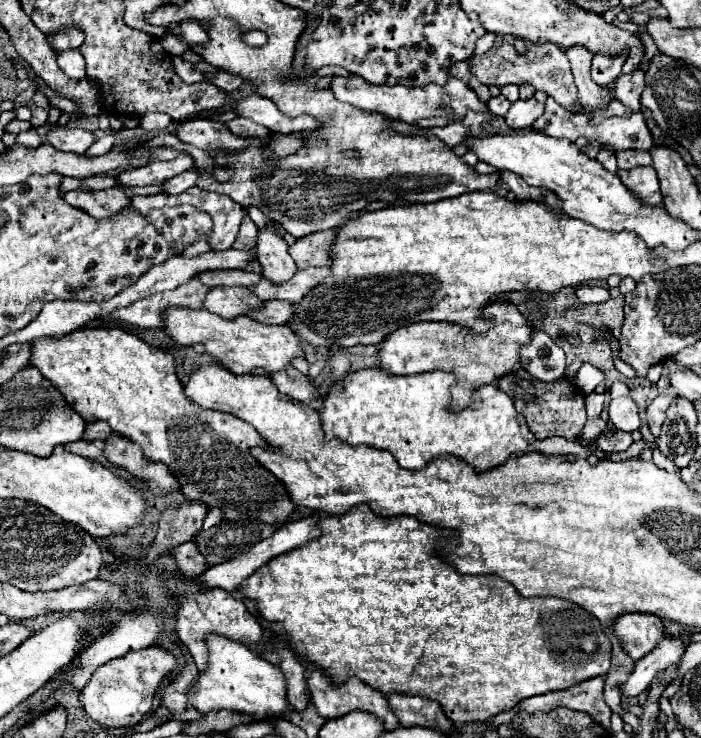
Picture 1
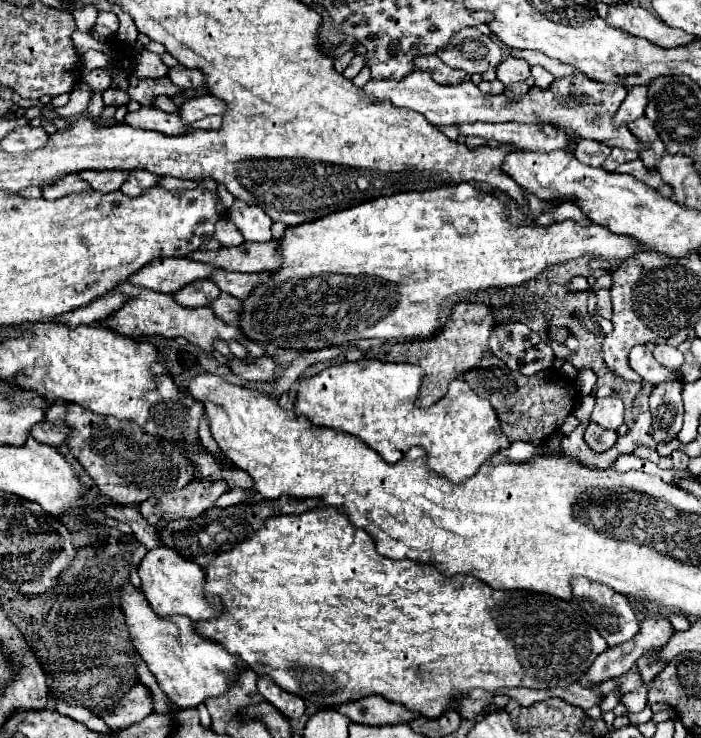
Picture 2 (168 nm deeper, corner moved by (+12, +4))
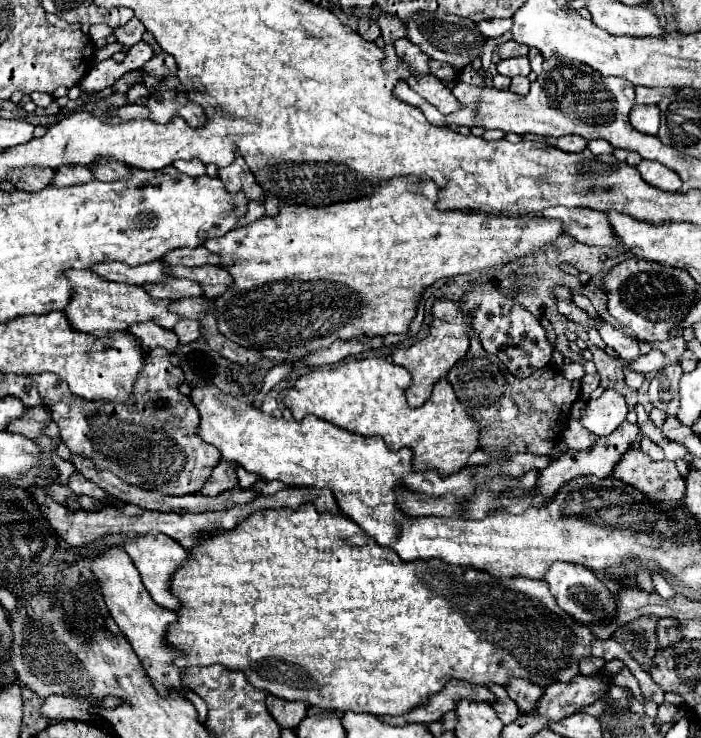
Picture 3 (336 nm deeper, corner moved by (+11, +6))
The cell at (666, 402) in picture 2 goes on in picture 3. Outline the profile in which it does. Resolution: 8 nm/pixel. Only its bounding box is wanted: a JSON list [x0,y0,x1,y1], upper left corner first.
[649,364,683,414]

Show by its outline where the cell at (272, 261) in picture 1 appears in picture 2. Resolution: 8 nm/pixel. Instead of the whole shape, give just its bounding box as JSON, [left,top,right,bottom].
[228,200,272,242]

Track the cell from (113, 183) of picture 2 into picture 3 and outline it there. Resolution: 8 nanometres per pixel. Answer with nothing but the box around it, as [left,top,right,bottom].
[53,166,93,186]

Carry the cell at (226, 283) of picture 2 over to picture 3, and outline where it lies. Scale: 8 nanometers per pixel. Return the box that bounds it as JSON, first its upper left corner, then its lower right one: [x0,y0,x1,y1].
[167,266,231,300]

